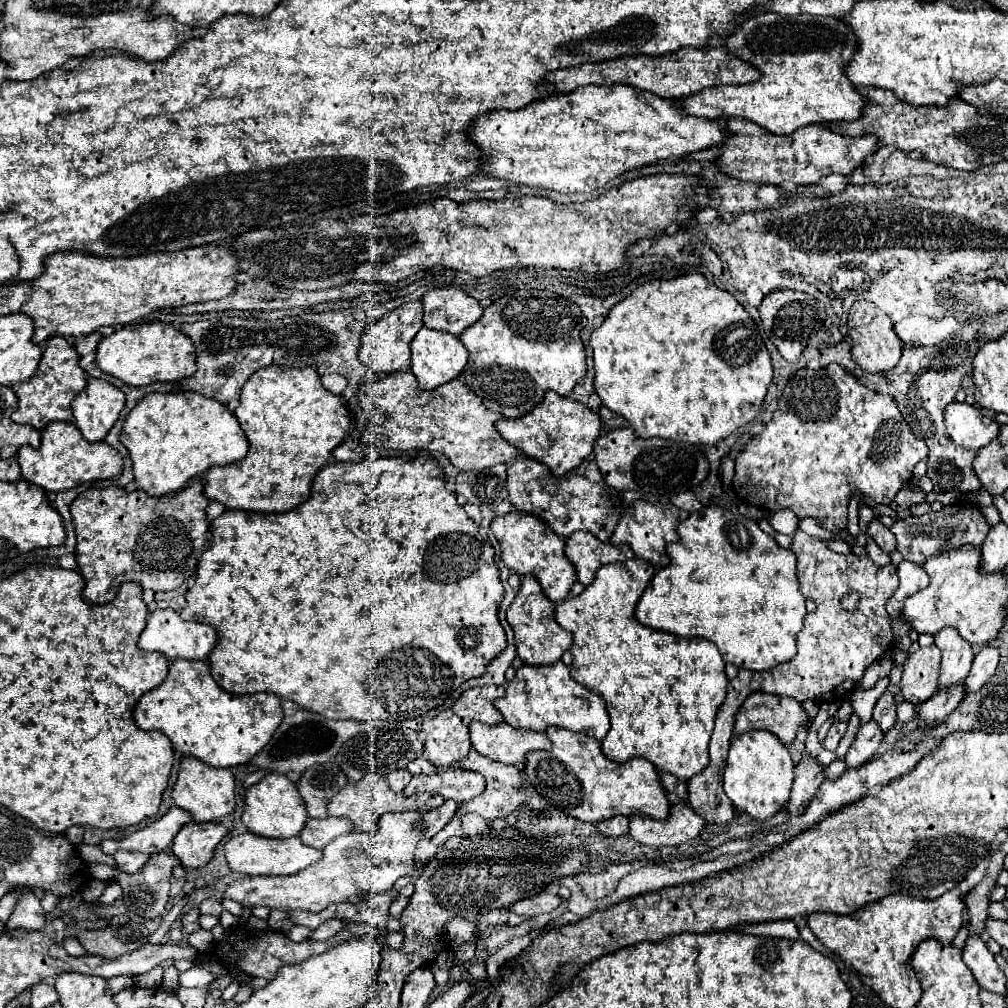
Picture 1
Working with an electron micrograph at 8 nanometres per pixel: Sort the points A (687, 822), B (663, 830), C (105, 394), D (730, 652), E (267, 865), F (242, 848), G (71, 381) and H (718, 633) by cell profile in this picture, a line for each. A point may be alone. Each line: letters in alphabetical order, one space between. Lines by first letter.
A B
C
D H
E F
G

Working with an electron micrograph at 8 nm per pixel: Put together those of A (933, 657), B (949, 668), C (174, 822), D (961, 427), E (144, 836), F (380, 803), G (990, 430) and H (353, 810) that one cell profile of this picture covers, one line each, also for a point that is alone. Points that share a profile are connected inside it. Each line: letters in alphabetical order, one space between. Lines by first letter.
A
B
C E
D G
F H

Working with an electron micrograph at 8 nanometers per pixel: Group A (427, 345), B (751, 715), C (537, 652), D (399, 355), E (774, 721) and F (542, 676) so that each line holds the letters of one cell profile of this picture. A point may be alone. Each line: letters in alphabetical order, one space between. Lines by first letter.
A
B E
C
D
F

